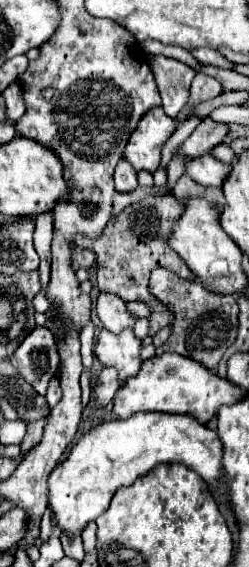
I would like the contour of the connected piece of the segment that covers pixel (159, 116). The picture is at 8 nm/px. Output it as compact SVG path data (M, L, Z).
M157 106L157 110L149 110L131 134L125 146L125 158L135 170L155 172L161 162L161 150L179 124L181 122L167 116L161 106Z

